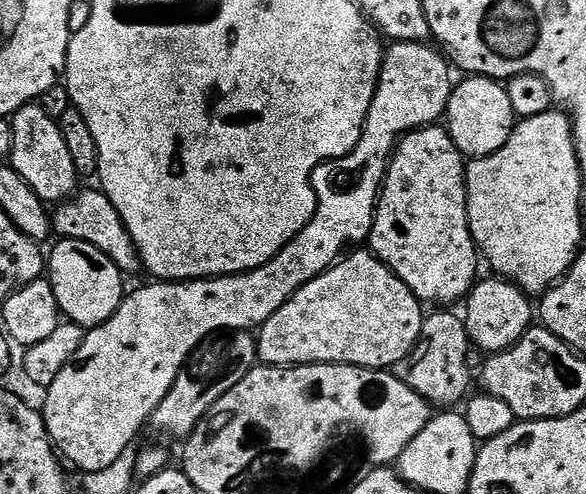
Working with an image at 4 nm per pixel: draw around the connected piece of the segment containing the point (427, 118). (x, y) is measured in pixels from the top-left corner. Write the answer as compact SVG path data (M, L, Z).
M392 42L385 49L378 88L358 144L346 156L323 162L312 173L316 211L310 224L274 260L247 274L187 282L156 280L153 286L144 286L133 294L131 291L110 320L85 333L82 348L58 372L54 384L47 386L42 413L53 447L85 475L109 468L129 453L128 445L143 426L149 425L153 412L200 342L207 343L221 332L255 331L298 288L336 265L349 249L348 242L367 243L397 142L411 130L439 123L447 115L454 85L452 74L453 67L435 45Z

